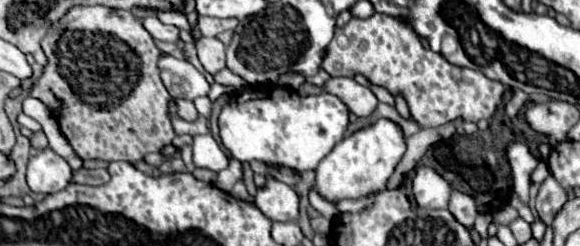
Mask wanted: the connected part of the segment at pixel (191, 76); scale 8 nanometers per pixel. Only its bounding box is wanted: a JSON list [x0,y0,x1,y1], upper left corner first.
[157,54,211,100]

